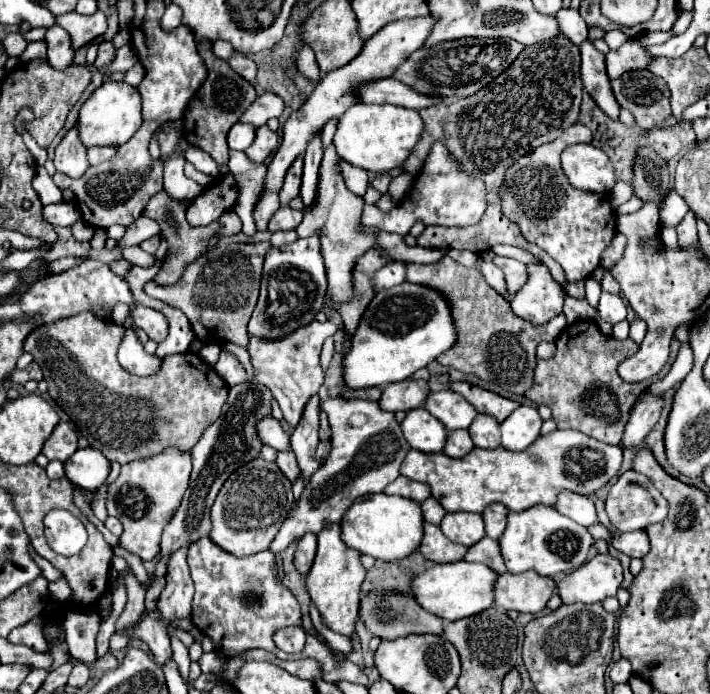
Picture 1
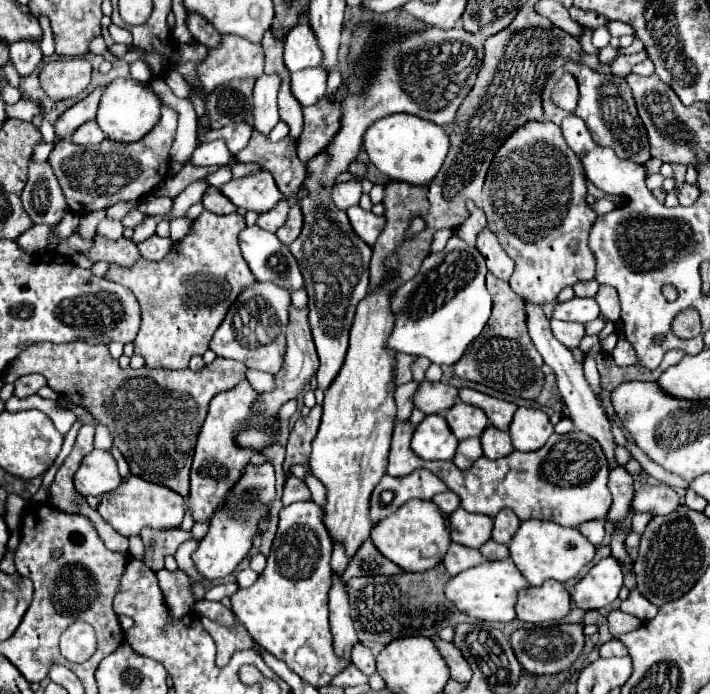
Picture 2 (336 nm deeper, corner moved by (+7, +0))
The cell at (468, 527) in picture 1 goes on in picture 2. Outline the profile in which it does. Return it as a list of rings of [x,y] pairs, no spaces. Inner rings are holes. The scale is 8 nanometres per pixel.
[[[458,508],[450,514],[450,528],[452,528],[452,540],[456,544],[478,548],[484,542],[490,540],[494,520],[486,514],[472,514],[464,508]]]

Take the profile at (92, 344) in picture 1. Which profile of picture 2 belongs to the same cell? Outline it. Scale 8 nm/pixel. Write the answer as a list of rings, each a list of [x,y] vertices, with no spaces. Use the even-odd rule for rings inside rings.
[[[70,342],[70,344],[36,344],[24,350],[20,358],[4,372],[4,382],[14,382],[26,372],[38,372],[46,376],[48,386],[70,398],[74,404],[82,404],[92,412],[98,422],[106,424],[114,436],[114,446],[120,448],[124,458],[130,464],[130,472],[134,476],[140,476],[148,482],[154,484],[164,484],[166,488],[178,492],[188,498],[190,492],[190,466],[192,466],[192,456],[194,456],[194,446],[196,438],[200,434],[200,426],[206,418],[206,410],[210,400],[224,392],[234,388],[238,382],[246,380],[246,366],[240,362],[230,362],[226,358],[216,358],[212,364],[204,366],[200,372],[192,370],[164,370],[164,368],[140,368],[140,370],[122,370],[118,366],[118,360],[114,360],[108,352],[106,344],[88,344],[88,342]]]

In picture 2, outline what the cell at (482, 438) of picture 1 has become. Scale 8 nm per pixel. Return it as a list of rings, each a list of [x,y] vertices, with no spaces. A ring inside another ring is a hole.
[[[488,426],[480,440],[482,440],[484,456],[490,458],[490,460],[498,460],[498,458],[504,458],[504,456],[514,452],[514,446],[510,442],[510,434],[508,432],[500,432],[494,426]]]

